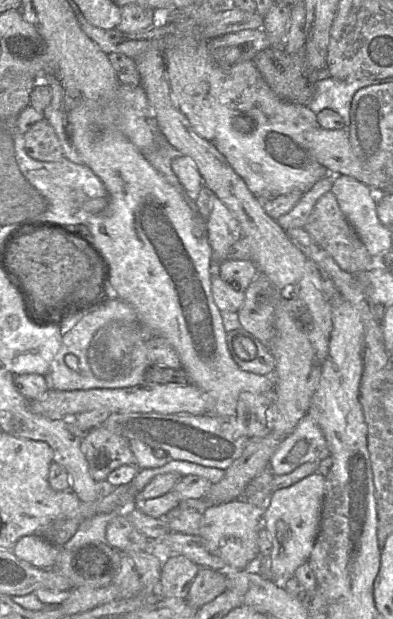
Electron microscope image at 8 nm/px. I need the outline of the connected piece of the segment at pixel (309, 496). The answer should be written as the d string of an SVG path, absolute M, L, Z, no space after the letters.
M317 470L297 483L271 494L263 512L262 527L272 542L266 577L275 583L281 584L293 577L295 570L308 561L320 528L324 495L325 477Z

